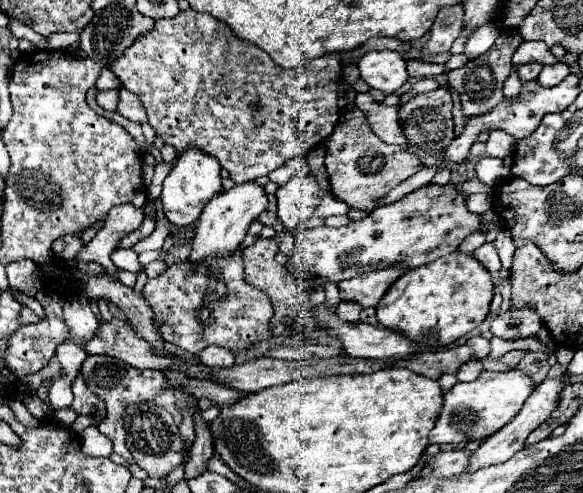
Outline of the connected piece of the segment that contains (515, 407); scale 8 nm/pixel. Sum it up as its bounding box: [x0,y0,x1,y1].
[429,371,535,443]

